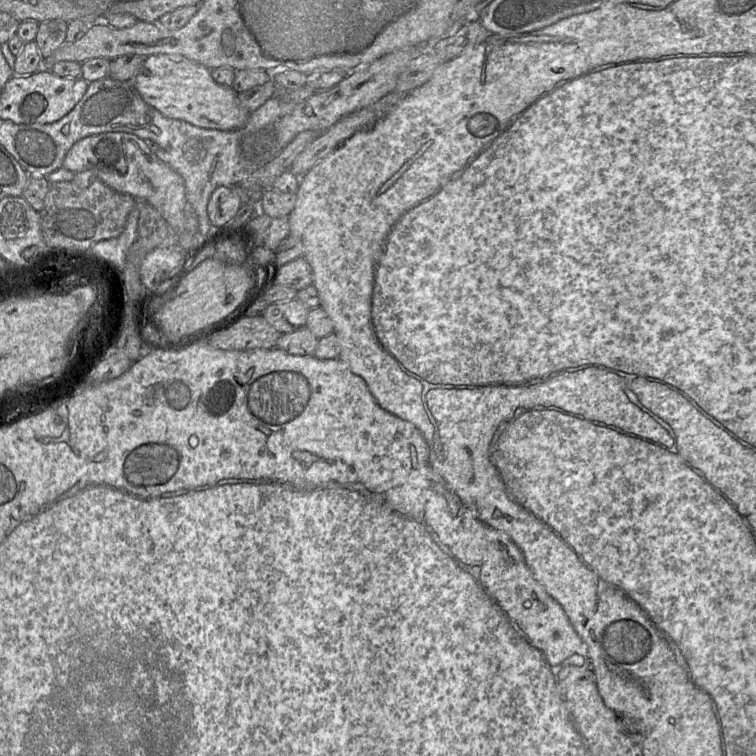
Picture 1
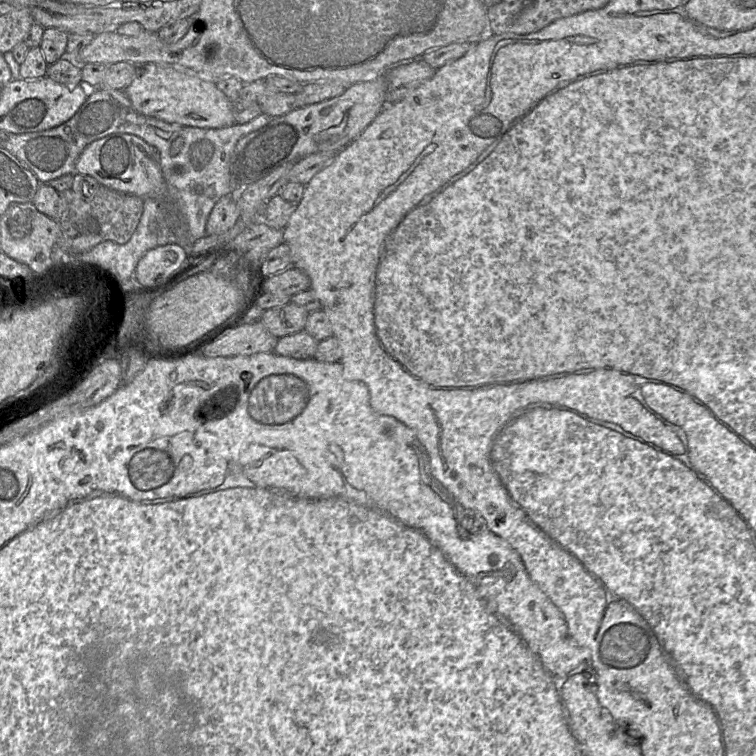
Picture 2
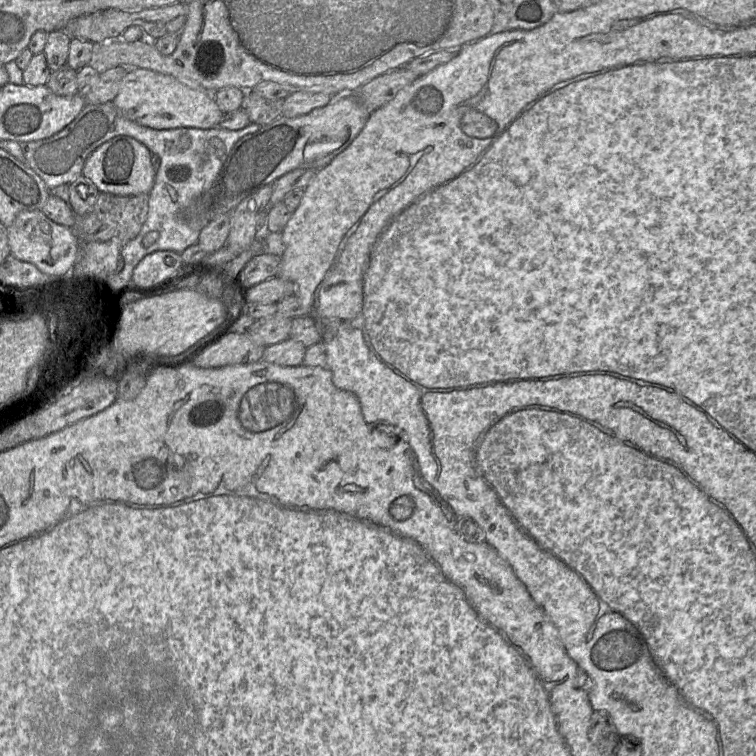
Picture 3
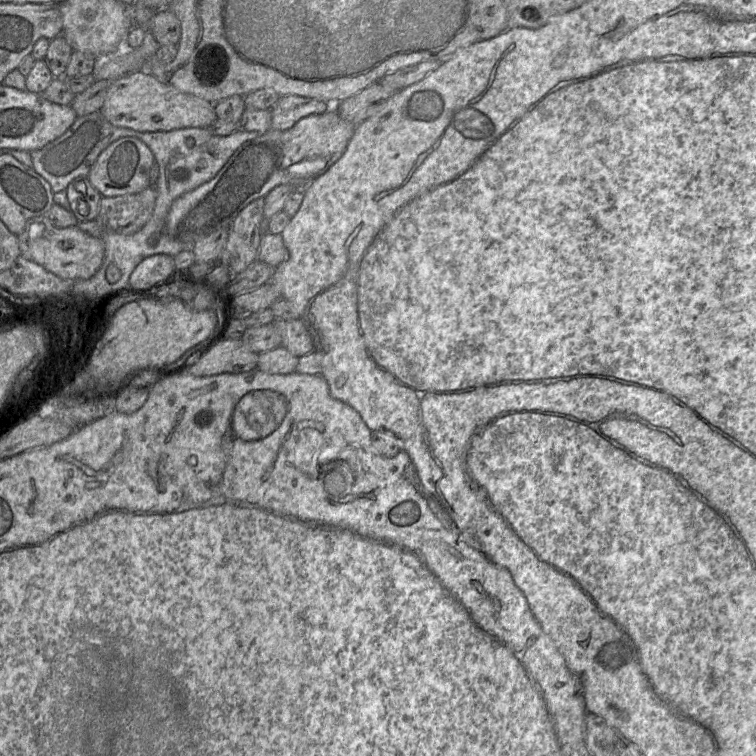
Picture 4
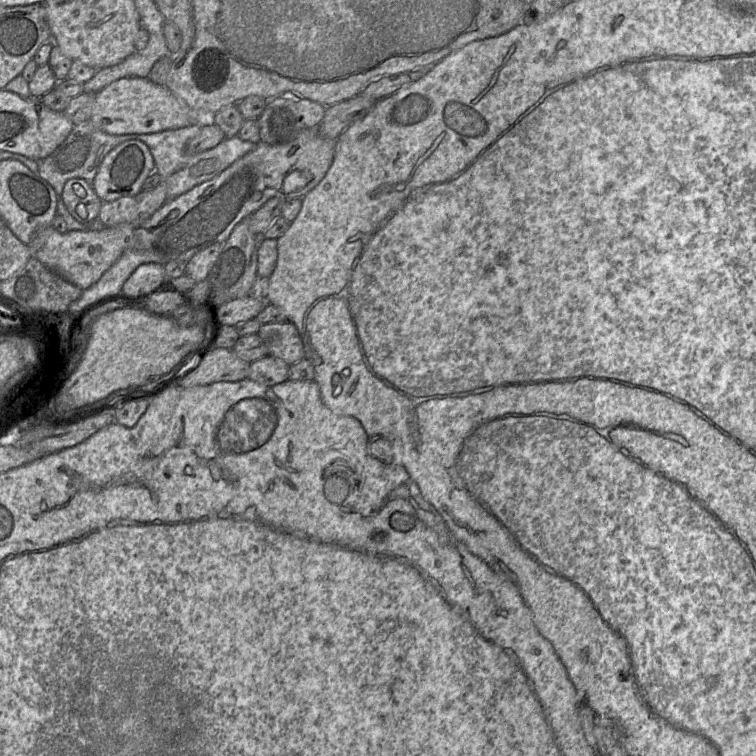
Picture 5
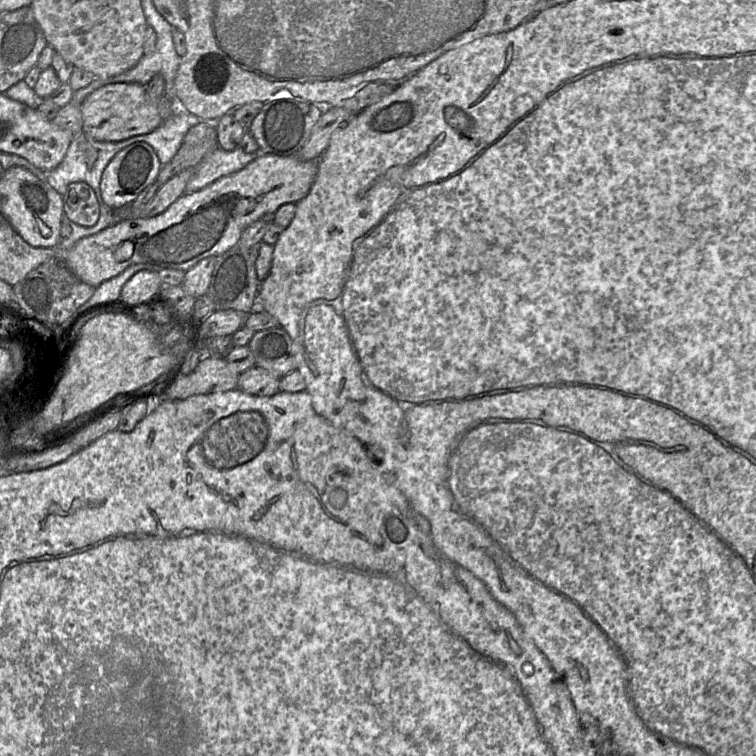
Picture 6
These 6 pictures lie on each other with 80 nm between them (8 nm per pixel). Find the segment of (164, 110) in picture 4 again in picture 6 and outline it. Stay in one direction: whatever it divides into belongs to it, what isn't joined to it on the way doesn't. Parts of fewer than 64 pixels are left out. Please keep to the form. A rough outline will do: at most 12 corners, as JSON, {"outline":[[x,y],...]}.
{"outline":[[112,83],[80,105],[82,131],[119,142],[164,121],[146,86]]}

